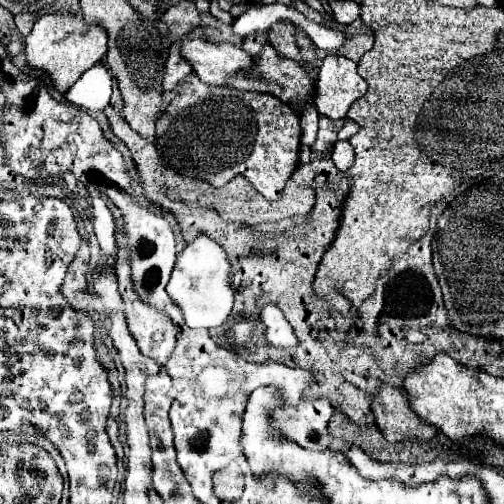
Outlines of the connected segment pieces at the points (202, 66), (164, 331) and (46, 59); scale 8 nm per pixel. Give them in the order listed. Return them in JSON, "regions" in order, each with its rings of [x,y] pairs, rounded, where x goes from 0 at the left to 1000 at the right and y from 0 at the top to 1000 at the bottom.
{"regions":[[[[375,77],[355,93],[359,113],[383,133],[403,165],[450,169],[458,145],[474,145],[502,129],[502,113],[458,85],[415,85],[407,77]]],[[[248,502],[236,506],[232,562],[236,562],[236,581],[240,581],[240,593],[244,593],[244,621],[248,621],[248,633],[252,633],[256,661],[268,669],[268,677],[272,677],[284,704],[292,704],[292,708],[308,712],[312,720],[327,724],[339,696],[343,696],[343,688],[347,688],[347,645],[335,633],[335,625],[319,625],[319,617],[312,617],[308,609],[296,609],[296,605],[280,601],[272,593],[272,585],[264,581],[260,554],[256,554],[256,518],[248,514]]],[[[89,30],[50,73],[50,113],[62,137],[81,137],[101,153],[105,173],[129,185],[173,137],[192,129],[212,101],[212,69],[200,54],[177,54],[153,30]]]]}

